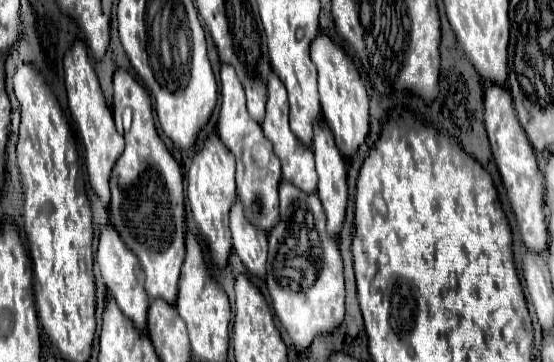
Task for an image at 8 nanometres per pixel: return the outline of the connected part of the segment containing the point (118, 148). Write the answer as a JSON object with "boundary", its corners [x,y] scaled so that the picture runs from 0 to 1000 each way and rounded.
{"boundary":[[[141,108],[126,141],[119,146],[114,166],[116,202],[119,202],[119,251],[123,251],[123,296],[130,312],[130,329],[141,351],[148,401],[152,401],[152,450],[155,450],[155,483],[173,528],[173,539],[188,555],[188,566],[199,561],[199,517],[195,517],[195,489],[199,472],[209,450],[209,439],[224,417],[224,378],[209,362],[202,307],[188,273],[177,207],[159,163],[159,135],[155,124]]]}

